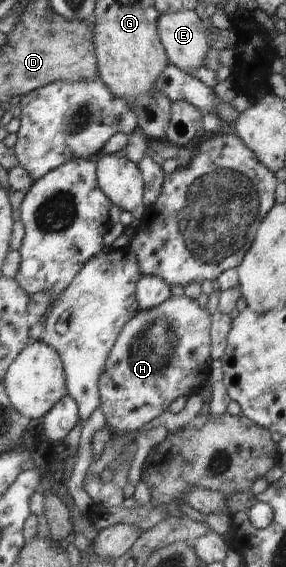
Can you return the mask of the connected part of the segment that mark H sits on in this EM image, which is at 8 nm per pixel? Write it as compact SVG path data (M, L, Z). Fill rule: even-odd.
M185 295L182 297L172 297L163 304L156 306L150 310L139 309L138 313L133 318L130 318L119 333L118 339L112 346L110 355L108 356L105 370L102 372L101 378L98 382L100 392L100 405L107 419L108 426L112 427L115 431L114 437L119 436L119 433L125 431L134 431L144 427L147 423L150 423L153 419L156 419L159 415L162 415L165 411L169 411L168 407L172 405L173 401L176 401L178 397L190 397L196 393L200 393L208 388L208 377L210 374L210 364L208 358L211 355L211 331L210 331L211 317L206 312L206 309L201 309L198 302L187 298Z

